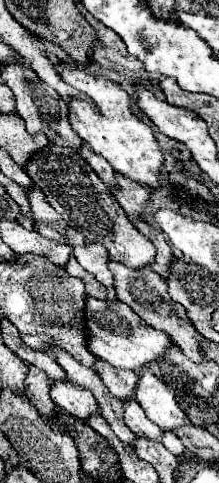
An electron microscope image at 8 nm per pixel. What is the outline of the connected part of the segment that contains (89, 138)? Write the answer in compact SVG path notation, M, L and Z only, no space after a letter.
M57 62L55 70L63 78L63 82L67 82L73 88L81 90L83 94L87 94L93 100L93 104L97 106L97 110L95 110L95 106L91 106L87 100L79 100L79 98L69 98L69 102L67 102L71 128L81 136L81 140L85 144L89 144L95 154L103 156L113 166L115 172L119 172L143 186L151 186L151 188L161 186L159 170L163 166L163 152L159 150L159 144L157 144L151 128L133 114L127 92L121 90L117 84L113 84L107 78L87 74L83 68L75 66L75 62Z

